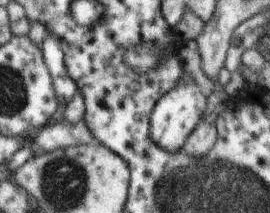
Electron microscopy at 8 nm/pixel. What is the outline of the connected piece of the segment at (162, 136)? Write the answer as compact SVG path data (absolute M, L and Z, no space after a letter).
M189 83L174 87L163 97L160 97L150 113L150 138L158 147L168 153L183 150L188 135L194 131L196 125L203 119L207 107L209 93L203 91L198 85Z

